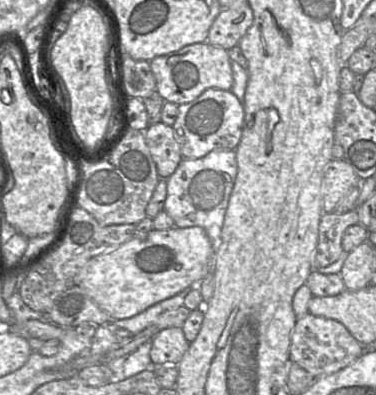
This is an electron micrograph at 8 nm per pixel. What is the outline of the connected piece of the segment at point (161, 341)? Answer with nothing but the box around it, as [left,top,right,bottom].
[150,327,190,365]

